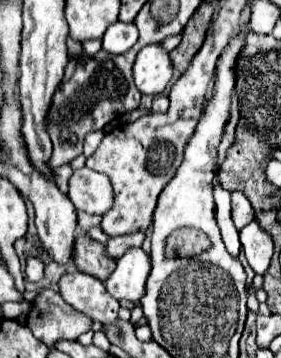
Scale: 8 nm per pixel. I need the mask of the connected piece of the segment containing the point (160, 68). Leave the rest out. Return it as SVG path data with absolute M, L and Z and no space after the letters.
M146 45L140 49L134 63L134 81L144 95L160 95L172 79L170 53L160 45Z

